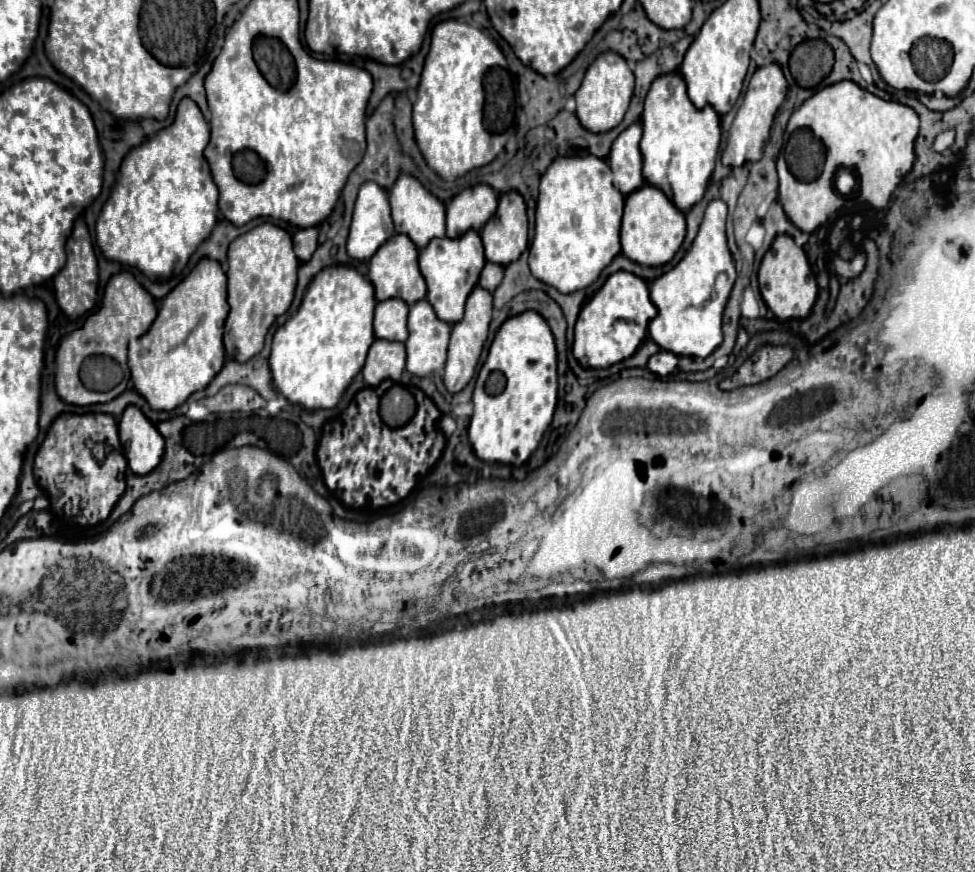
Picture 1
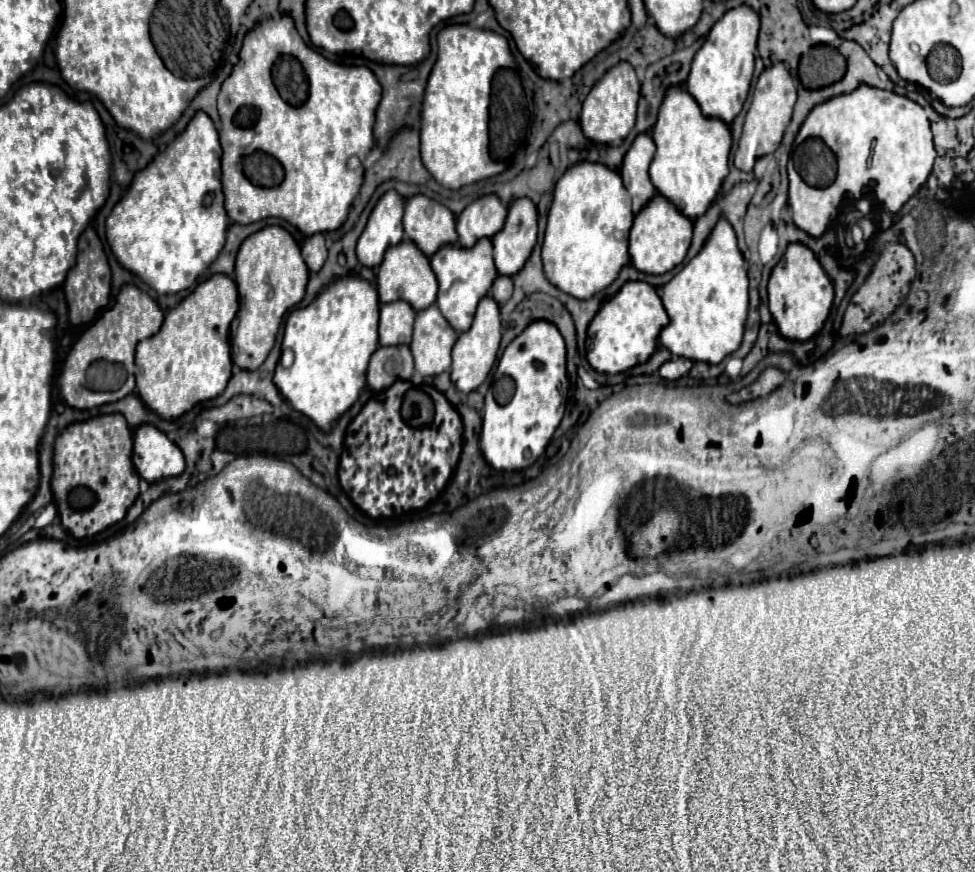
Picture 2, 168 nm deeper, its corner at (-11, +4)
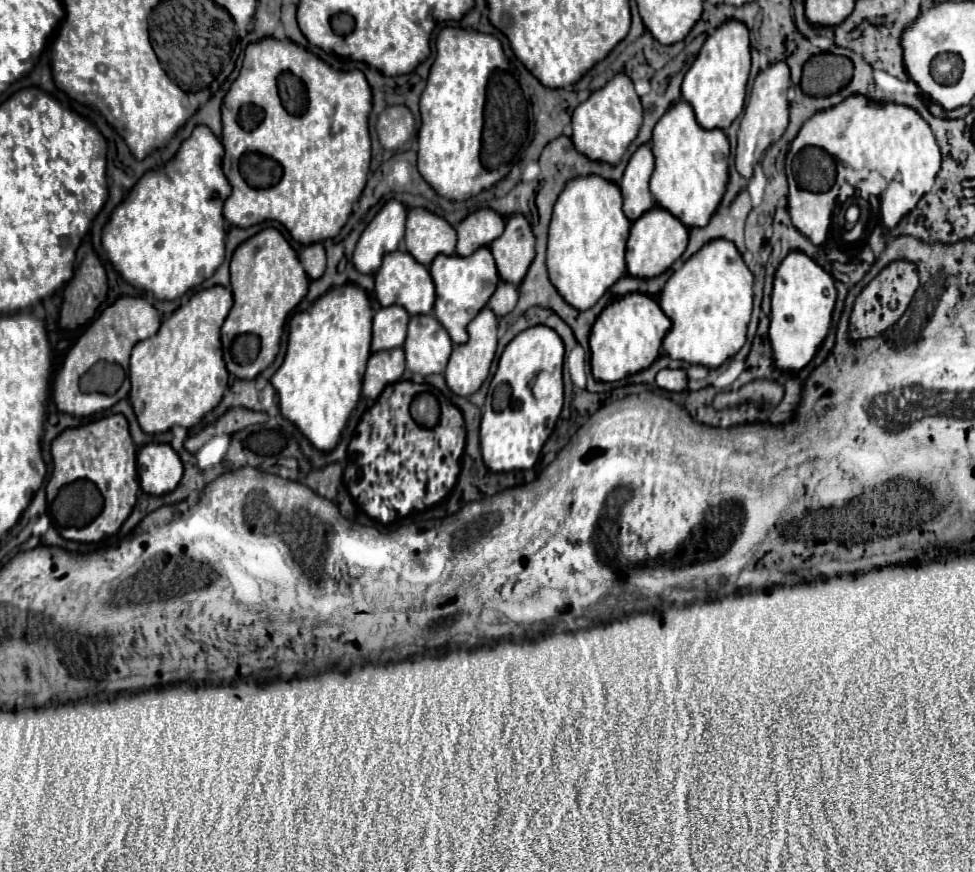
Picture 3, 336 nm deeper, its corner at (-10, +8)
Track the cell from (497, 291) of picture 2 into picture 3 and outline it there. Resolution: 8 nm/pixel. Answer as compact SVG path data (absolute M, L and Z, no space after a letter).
M499 282L495 294L491 296L489 304L487 304L495 316L505 316L509 314L515 306L517 306L517 288L513 284L507 284L507 282Z

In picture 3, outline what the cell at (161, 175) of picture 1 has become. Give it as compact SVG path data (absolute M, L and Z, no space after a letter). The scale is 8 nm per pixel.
M197 126L197 128L193 130L193 134L181 144L177 156L175 156L167 166L163 166L161 170L157 170L157 172L147 172L147 174L135 184L135 188L129 192L129 196L125 198L125 202L121 202L121 204L113 210L111 220L109 220L109 224L105 226L105 230L103 230L103 250L107 252L109 262L113 264L113 268L119 272L119 276L121 276L123 280L127 280L127 282L129 282L131 286L135 286L135 288L141 288L141 290L145 290L145 292L153 292L157 300L175 300L175 298L183 296L187 290L199 286L203 280L207 280L207 278L213 276L213 272L219 268L219 264L221 264L223 258L225 258L225 218L223 218L221 208L223 208L225 198L231 194L231 186L229 186L229 182L227 182L227 178L225 178L225 174L223 174L221 160L223 160L223 146L221 146L219 138L215 138L213 132L211 132L207 126Z

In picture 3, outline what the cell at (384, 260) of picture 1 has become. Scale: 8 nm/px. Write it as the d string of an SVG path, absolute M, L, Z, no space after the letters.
M397 250L397 252L385 254L383 264L375 274L375 296L381 306L393 306L393 304L403 306L409 316L431 314L433 302L435 302L435 284L431 280L427 266L419 264L409 252Z

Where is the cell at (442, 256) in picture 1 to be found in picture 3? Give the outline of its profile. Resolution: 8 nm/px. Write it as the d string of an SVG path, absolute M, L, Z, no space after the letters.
M479 248L467 258L461 258L457 254L455 256L441 254L433 260L429 272L431 272L435 294L437 294L435 308L433 308L435 318L441 322L441 326L447 330L447 334L455 344L467 342L469 338L467 324L475 318L475 314L479 314L479 310L487 306L491 294L495 292L495 286L499 284L499 272L489 248Z

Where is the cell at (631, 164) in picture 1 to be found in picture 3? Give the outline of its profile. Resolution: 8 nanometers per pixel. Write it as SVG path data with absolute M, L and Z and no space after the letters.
M639 146L639 150L631 156L619 182L623 194L623 210L631 222L641 218L647 210L655 206L653 196L649 192L651 172L653 172L653 152L649 146Z

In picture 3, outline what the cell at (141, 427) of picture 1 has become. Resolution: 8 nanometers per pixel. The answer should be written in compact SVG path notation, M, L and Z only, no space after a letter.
M147 444L139 448L137 470L143 492L151 496L173 492L183 476L183 464L169 444Z

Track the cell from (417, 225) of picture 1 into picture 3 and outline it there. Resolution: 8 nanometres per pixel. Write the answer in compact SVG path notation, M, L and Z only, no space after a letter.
M413 208L407 212L405 248L423 266L431 266L435 254L455 254L457 234L449 222L423 210Z

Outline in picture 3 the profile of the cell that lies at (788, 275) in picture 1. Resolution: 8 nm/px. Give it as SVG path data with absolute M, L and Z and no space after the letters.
M803 252L787 254L787 258L777 268L771 296L769 342L777 370L797 374L815 358L819 346L829 334L835 300L835 280L817 262L807 258Z

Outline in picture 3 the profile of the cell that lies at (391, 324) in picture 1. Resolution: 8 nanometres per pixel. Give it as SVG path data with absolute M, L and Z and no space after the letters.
M401 306L379 308L373 316L373 342L371 350L393 350L403 346L407 334L409 314Z

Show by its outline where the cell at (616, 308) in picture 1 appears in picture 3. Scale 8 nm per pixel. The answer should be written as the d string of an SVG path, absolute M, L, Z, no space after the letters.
M627 294L611 302L595 320L589 346L591 346L591 368L599 382L617 382L631 374L649 368L659 352L663 334L671 330L671 320L663 314L659 304L647 294Z

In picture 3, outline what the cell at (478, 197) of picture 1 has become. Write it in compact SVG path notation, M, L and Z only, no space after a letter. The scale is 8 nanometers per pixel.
M483 208L469 214L461 224L457 224L457 254L473 254L479 246L489 246L499 234L503 234L505 220L497 212Z

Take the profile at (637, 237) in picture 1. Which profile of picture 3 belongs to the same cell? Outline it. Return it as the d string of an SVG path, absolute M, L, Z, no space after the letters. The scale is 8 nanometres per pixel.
M653 208L631 224L627 240L627 274L635 278L655 278L671 268L671 264L685 252L689 230L667 210Z

